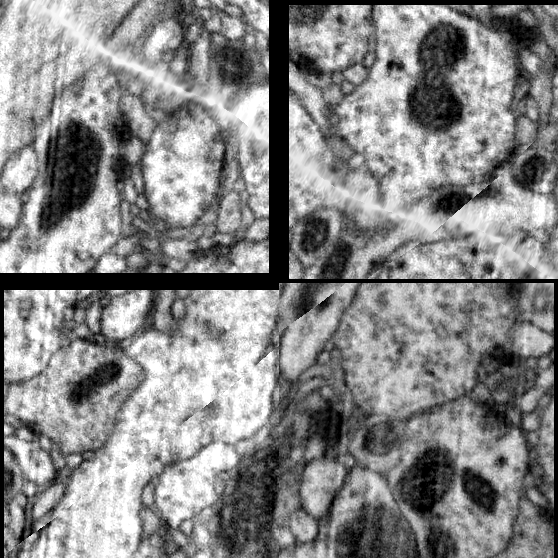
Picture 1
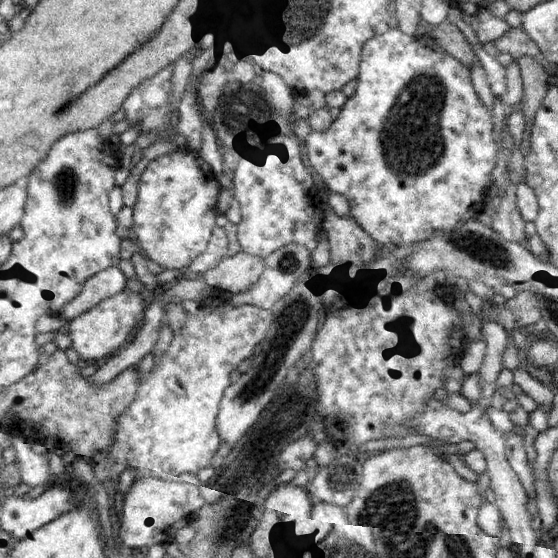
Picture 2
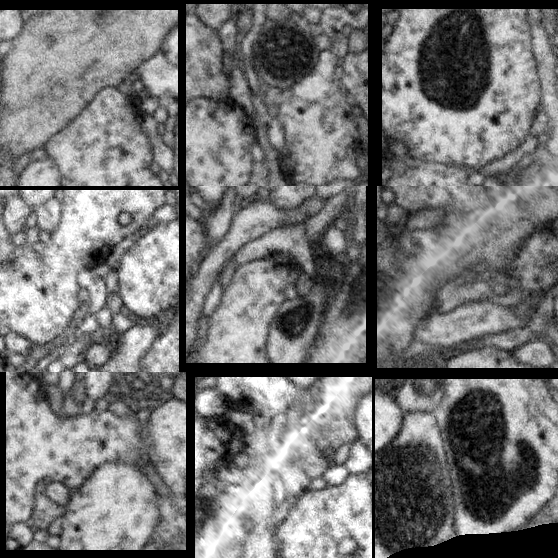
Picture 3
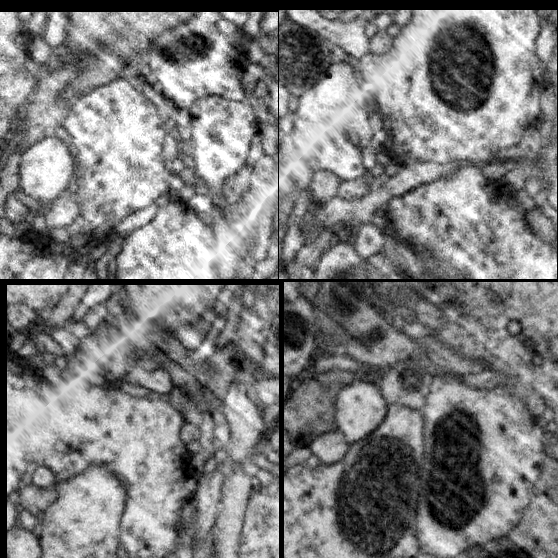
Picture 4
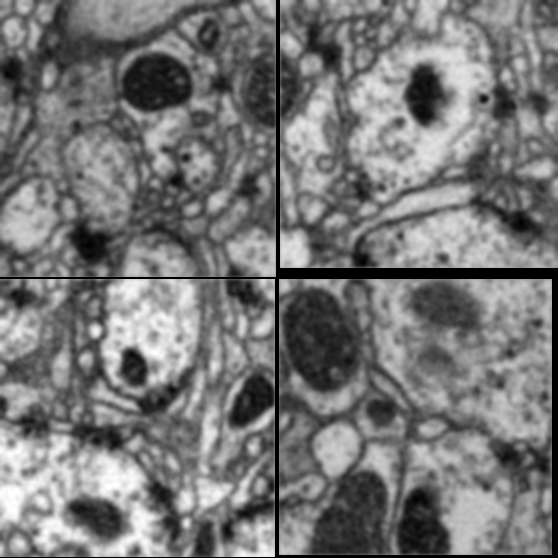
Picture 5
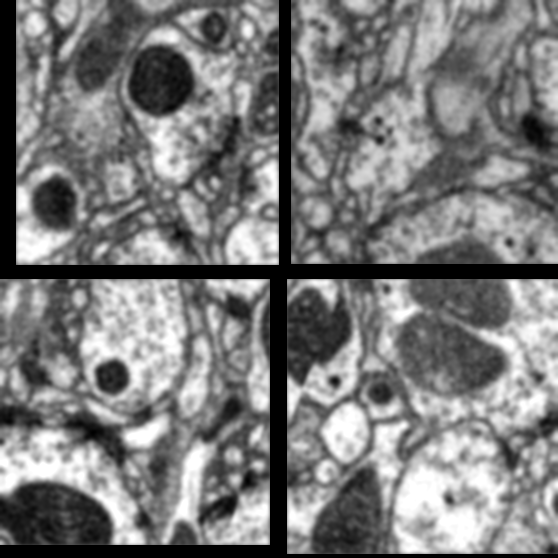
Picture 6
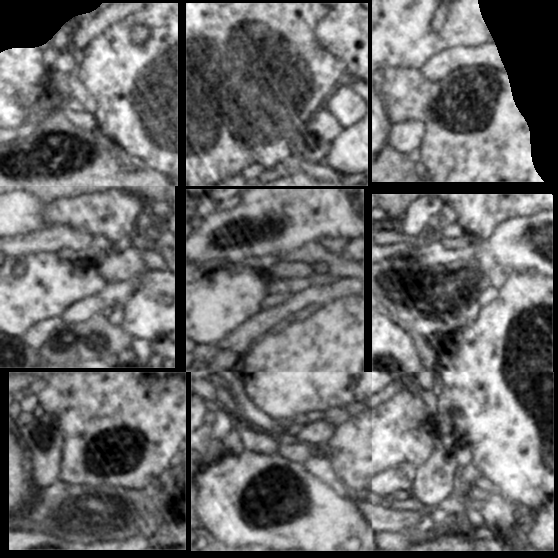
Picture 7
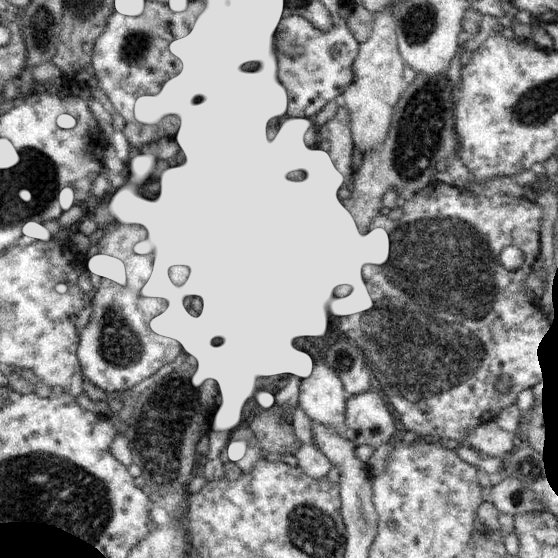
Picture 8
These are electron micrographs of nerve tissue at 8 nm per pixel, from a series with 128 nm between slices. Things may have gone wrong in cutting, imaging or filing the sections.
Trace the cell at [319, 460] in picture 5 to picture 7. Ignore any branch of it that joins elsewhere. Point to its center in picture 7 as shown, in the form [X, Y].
[359, 147]

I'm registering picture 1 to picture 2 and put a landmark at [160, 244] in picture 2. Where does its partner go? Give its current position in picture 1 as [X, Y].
[172, 214]

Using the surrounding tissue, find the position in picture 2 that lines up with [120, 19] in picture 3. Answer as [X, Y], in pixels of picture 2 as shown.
[96, 70]

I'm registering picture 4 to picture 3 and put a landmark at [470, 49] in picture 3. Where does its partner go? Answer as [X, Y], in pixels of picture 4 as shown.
[480, 50]

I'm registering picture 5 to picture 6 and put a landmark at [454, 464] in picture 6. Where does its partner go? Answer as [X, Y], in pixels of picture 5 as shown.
[455, 472]

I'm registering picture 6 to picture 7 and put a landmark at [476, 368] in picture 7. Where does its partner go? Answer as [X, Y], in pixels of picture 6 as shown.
[86, 466]

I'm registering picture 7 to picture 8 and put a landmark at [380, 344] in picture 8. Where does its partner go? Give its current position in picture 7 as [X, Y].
[276, 114]

